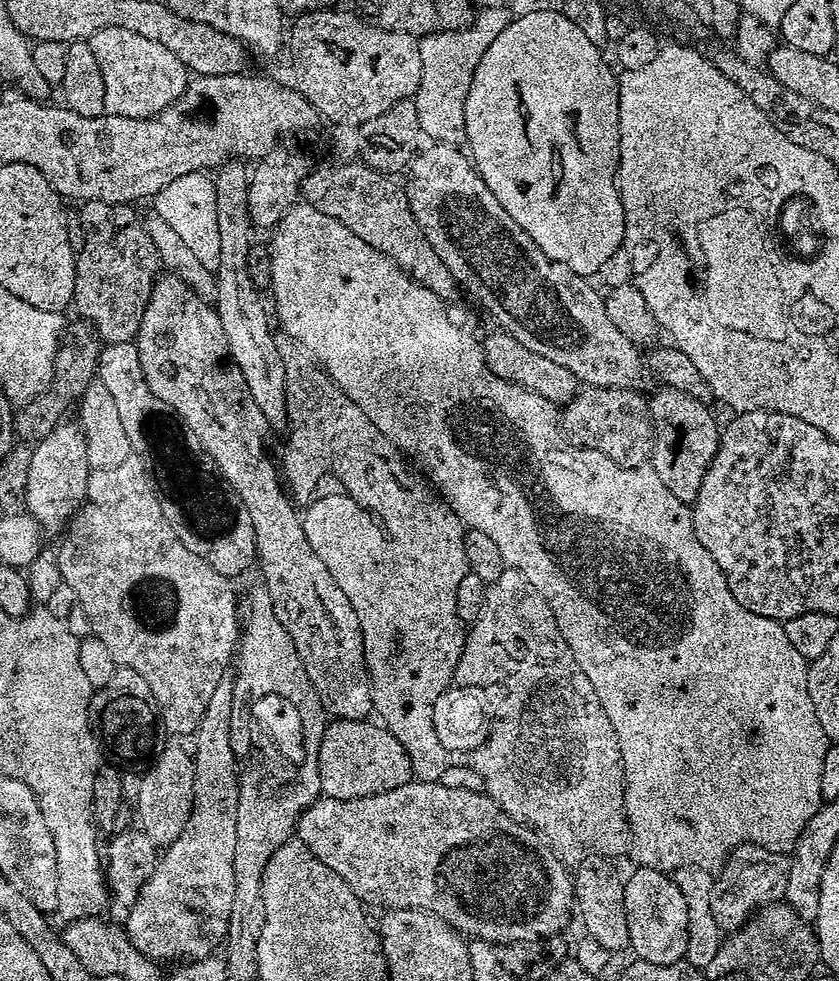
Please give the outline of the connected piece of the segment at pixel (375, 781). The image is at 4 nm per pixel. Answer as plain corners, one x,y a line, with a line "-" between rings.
334,720
320,736
314,766
322,770
322,790
330,798
362,798
394,790
413,779
412,763
398,738
383,723
372,720

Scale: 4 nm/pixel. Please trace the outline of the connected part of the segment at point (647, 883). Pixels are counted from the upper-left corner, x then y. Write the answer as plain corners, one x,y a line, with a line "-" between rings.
640,866
637,872
632,872
628,876
628,881
622,884
624,890
624,905
626,906
626,926
630,926
630,938
628,943
631,951
636,951
635,955
639,959
645,960
646,962
654,962
655,964
678,964
681,963
686,957
686,942
688,941
688,903
686,898
682,894
682,890
677,886
675,879
667,871
654,868
651,866

